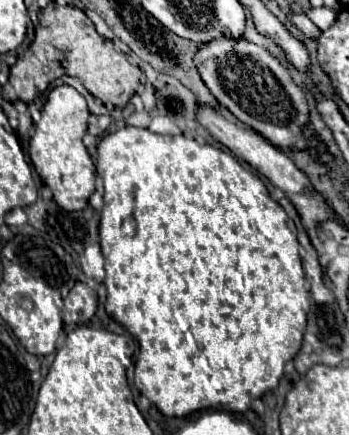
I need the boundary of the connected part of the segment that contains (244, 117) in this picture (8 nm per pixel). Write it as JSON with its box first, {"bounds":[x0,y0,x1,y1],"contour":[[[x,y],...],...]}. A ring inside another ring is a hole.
{"bounds":[195,38,313,150],"contour":[[[217,38],[215,42],[209,42],[205,48],[199,50],[199,54],[195,56],[195,64],[203,82],[219,100],[221,108],[235,116],[239,122],[257,130],[259,134],[265,136],[265,140],[279,148],[283,146],[295,146],[295,150],[311,148],[313,142],[307,140],[301,132],[301,128],[309,120],[305,94],[291,82],[291,78],[287,86],[287,82],[273,72],[277,60],[267,50],[247,42],[245,38],[241,38],[239,42],[231,38]]]}

